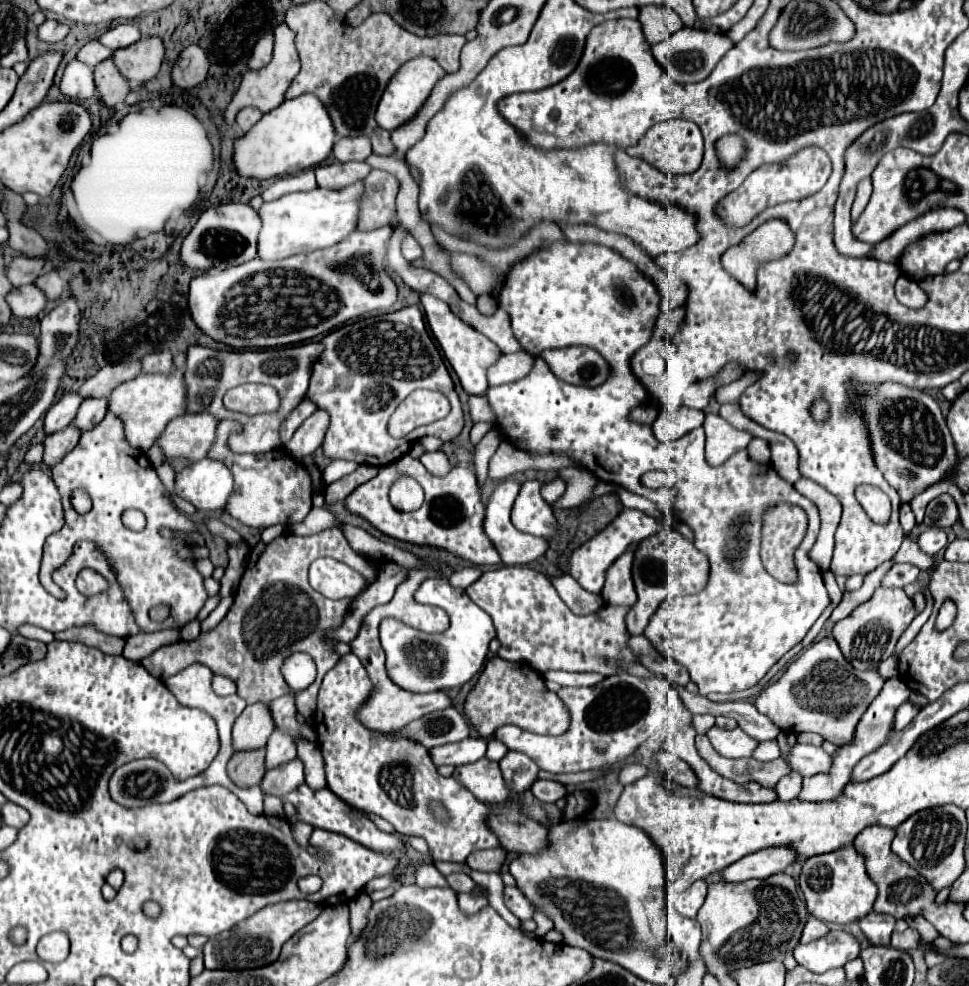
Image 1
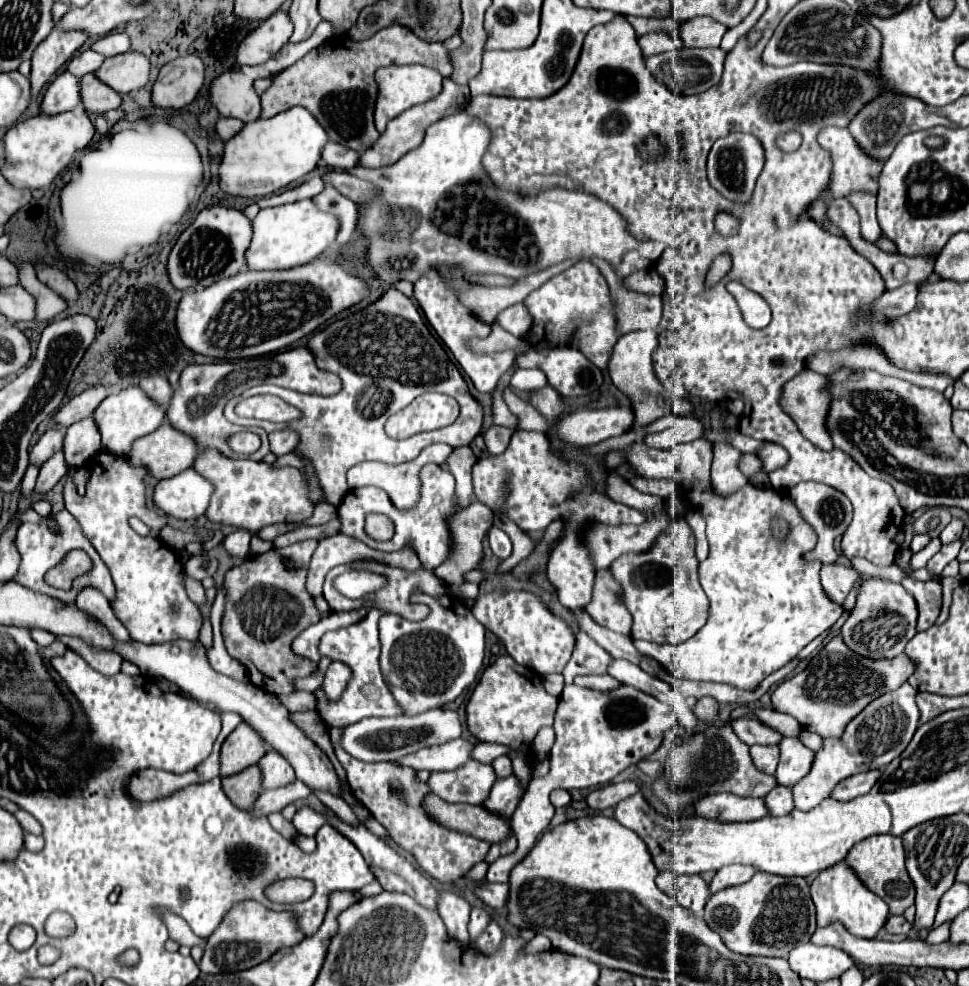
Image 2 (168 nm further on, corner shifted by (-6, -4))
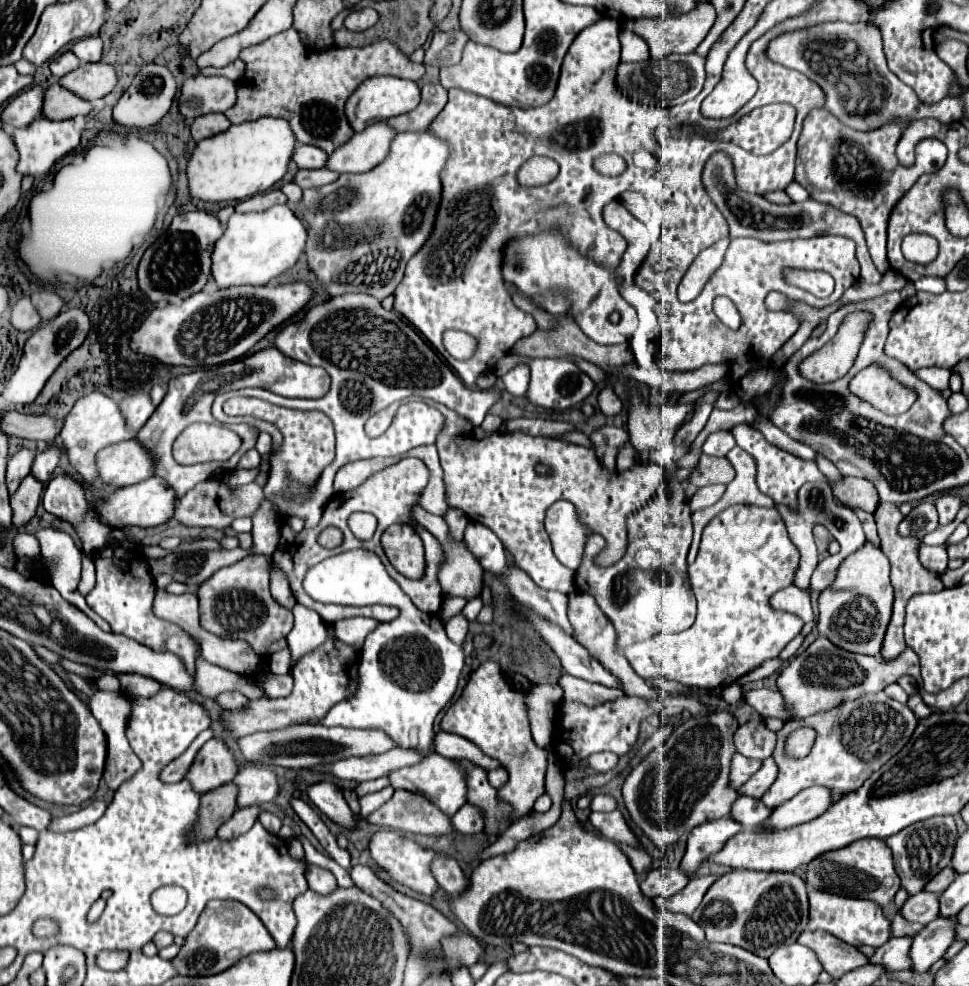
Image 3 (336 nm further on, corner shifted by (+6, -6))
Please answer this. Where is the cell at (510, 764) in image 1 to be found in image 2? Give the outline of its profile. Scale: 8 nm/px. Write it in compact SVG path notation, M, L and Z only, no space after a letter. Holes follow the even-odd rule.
M512 773L504 779L498 779L484 801L486 809L492 809L494 813L504 813L504 817L512 817L516 805L520 803L520 797L524 797L526 787L518 781L518 777Z

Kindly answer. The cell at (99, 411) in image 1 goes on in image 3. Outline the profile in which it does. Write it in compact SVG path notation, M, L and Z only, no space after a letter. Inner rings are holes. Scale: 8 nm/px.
M50 447L46 451L42 451L40 455L36 455L34 463L32 463L32 477L38 479L40 483L48 483L52 477L54 467L58 465L60 459L60 447Z

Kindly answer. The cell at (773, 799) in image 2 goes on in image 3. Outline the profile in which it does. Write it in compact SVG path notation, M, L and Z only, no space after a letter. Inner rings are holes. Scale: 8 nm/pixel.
M738 797L736 803L732 803L730 819L736 819L744 829L754 829L762 825L772 809L768 809L760 799L754 797Z

